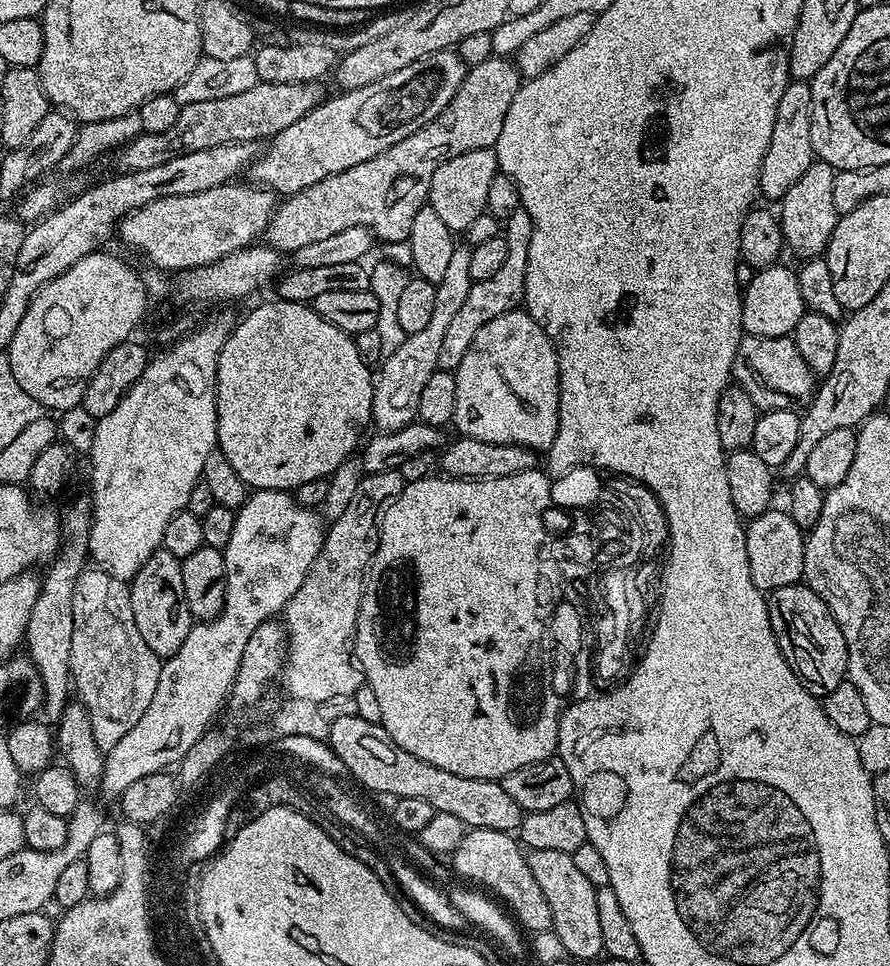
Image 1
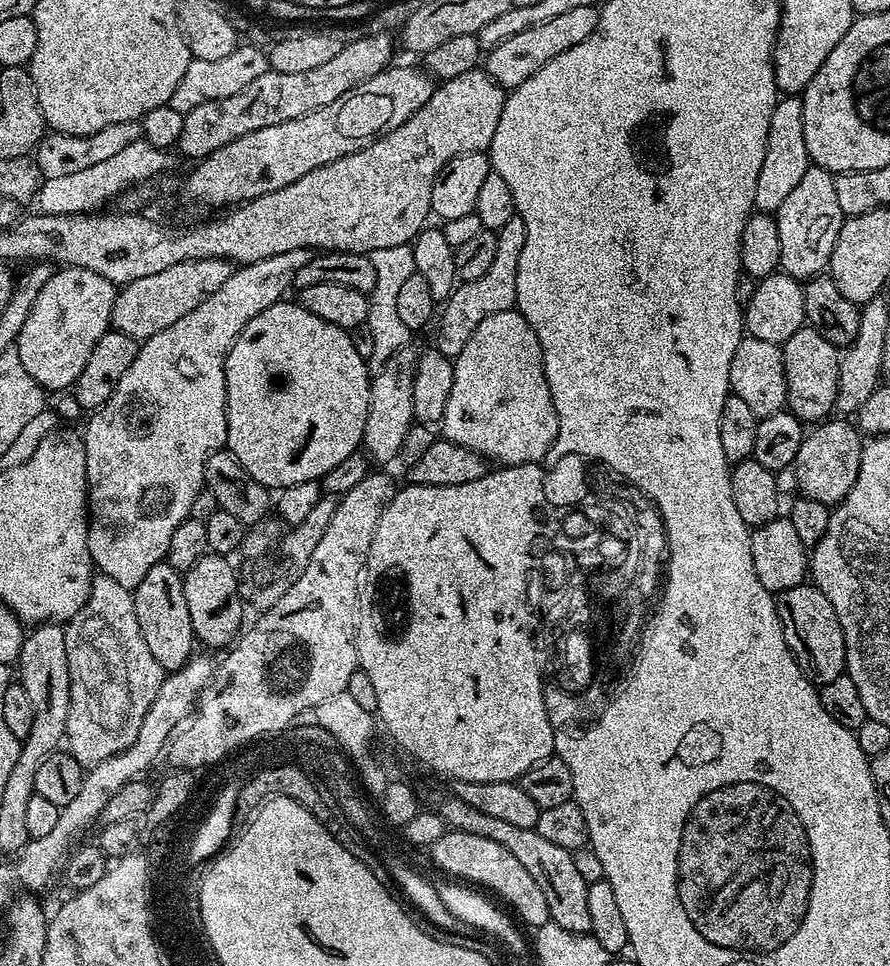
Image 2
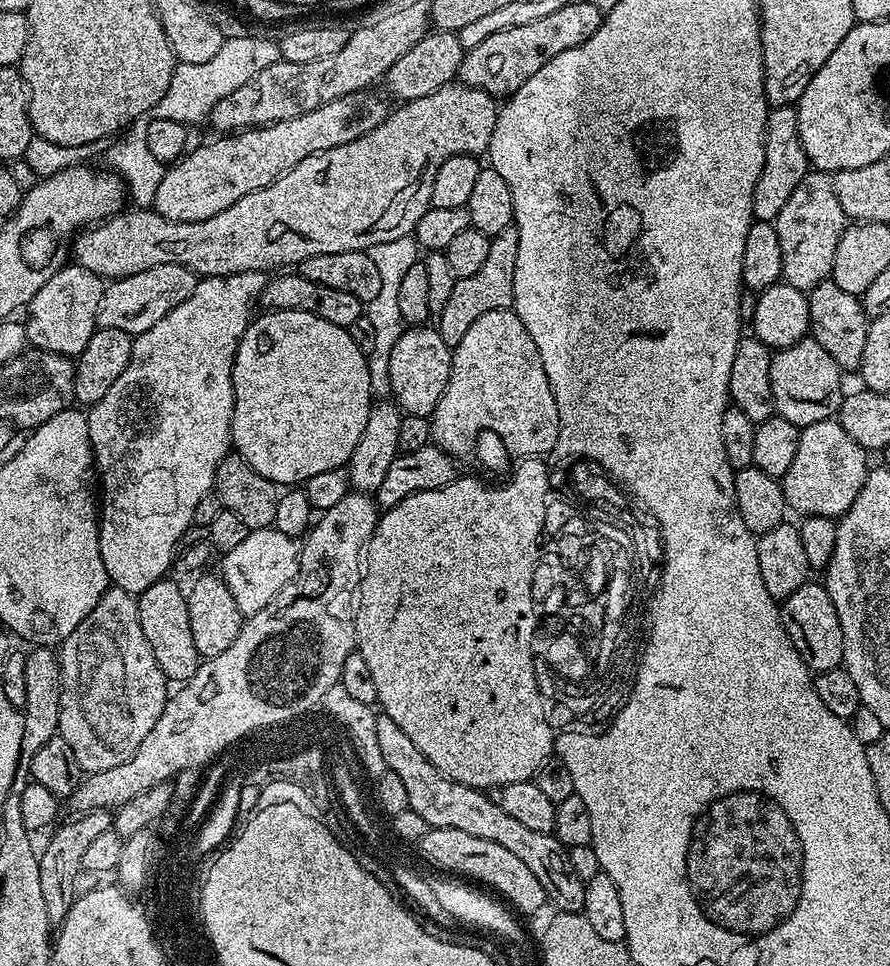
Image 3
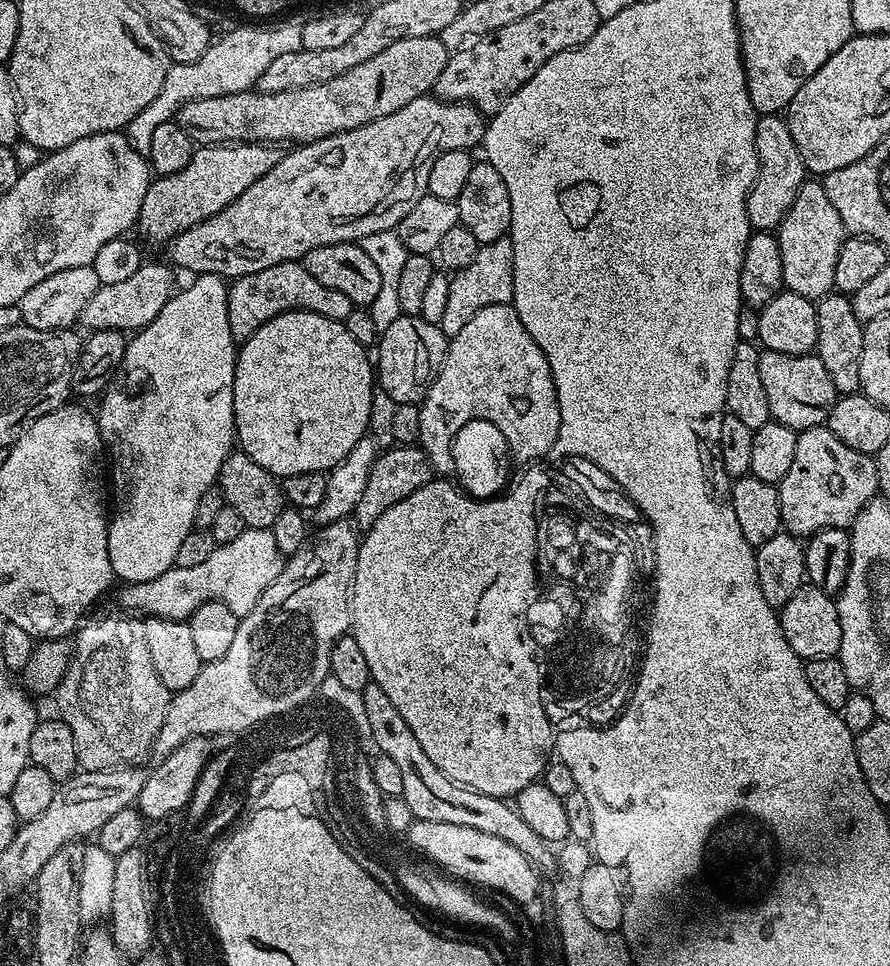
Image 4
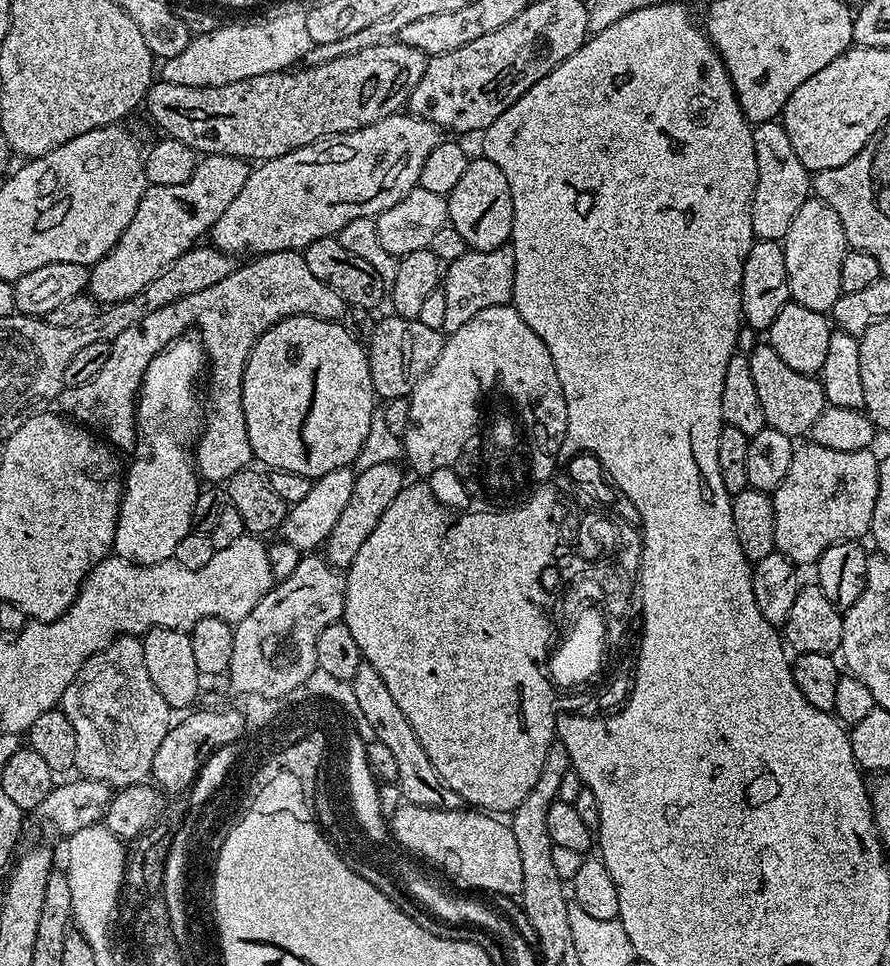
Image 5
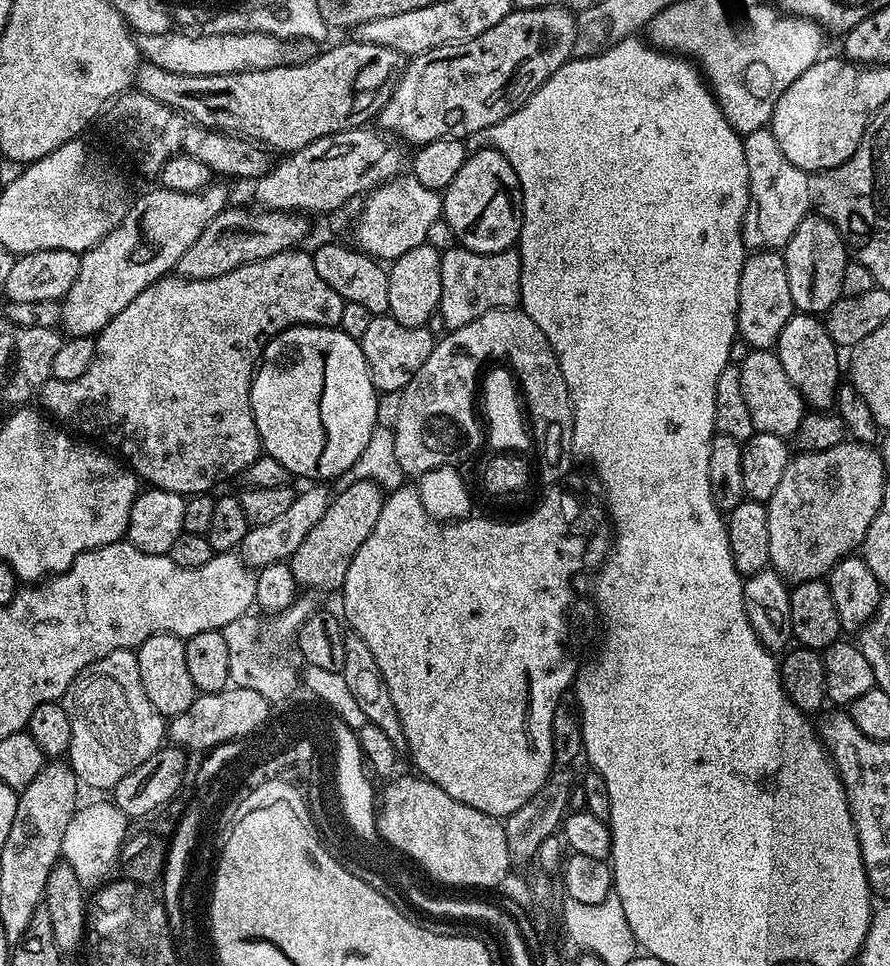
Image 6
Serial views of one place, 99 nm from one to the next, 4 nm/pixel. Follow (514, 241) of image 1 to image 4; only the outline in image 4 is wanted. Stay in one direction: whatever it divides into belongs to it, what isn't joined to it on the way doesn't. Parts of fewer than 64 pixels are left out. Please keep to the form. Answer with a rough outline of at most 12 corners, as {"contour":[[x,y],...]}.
{"contour":[[481,244],[449,279],[439,324],[451,338],[486,306],[511,304],[514,246]]}

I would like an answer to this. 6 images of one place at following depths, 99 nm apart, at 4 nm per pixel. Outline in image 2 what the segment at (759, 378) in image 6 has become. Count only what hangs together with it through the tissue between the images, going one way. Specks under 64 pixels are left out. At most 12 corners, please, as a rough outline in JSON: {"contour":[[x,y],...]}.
{"contour":[[807,326],[782,347],[787,411],[823,421],[841,349]]}

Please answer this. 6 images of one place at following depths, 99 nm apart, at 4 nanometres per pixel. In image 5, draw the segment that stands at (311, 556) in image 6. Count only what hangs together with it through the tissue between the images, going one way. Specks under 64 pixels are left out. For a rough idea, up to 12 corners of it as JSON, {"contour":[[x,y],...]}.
{"contour":[[399,463],[356,476],[326,541],[333,568],[352,565],[406,483]]}

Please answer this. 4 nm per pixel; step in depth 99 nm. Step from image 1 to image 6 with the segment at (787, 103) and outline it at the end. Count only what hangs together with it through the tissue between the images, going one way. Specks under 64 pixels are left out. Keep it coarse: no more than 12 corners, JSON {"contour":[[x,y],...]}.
{"contour":[[771,127],[743,137],[748,250],[783,250],[812,208],[810,176]]}

